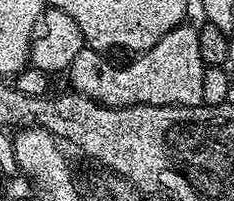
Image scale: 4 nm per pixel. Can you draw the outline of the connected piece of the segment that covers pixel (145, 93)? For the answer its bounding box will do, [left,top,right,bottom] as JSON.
[67,25,206,106]

